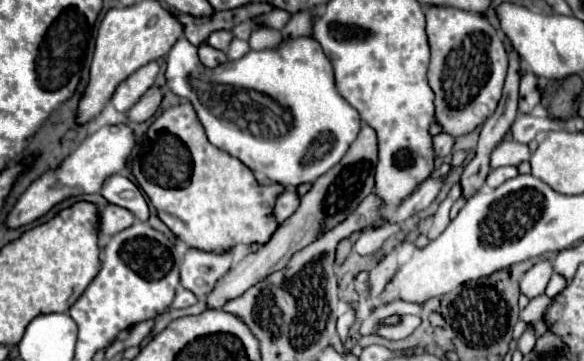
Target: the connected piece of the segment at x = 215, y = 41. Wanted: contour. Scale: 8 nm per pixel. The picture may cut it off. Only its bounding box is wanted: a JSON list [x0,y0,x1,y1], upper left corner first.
[204,30,232,52]

